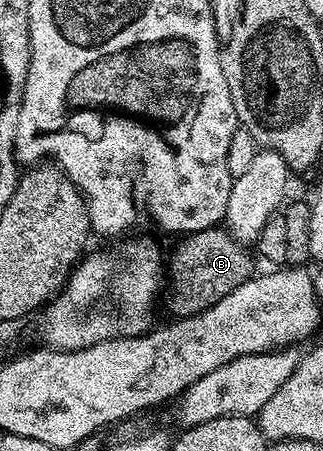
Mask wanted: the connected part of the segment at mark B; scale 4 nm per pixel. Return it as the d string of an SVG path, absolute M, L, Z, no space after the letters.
M224 227L187 233L178 241L181 242L174 247L173 254L167 257L167 292L163 297L163 305L165 301L174 318L202 313L207 307L219 303L223 295L231 295L231 291L235 291L235 287L242 285L248 277L254 276L254 254L250 250L249 254L245 250L248 248L235 240Z

